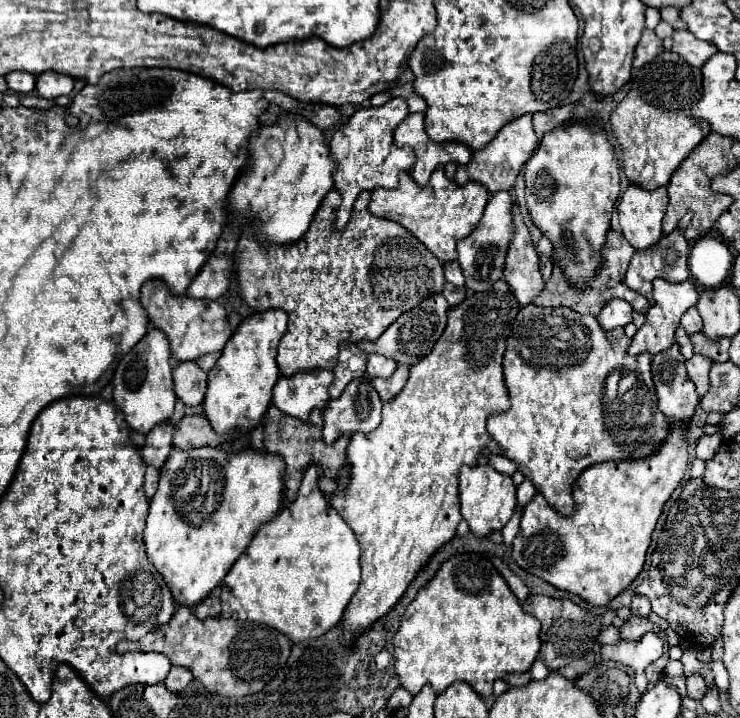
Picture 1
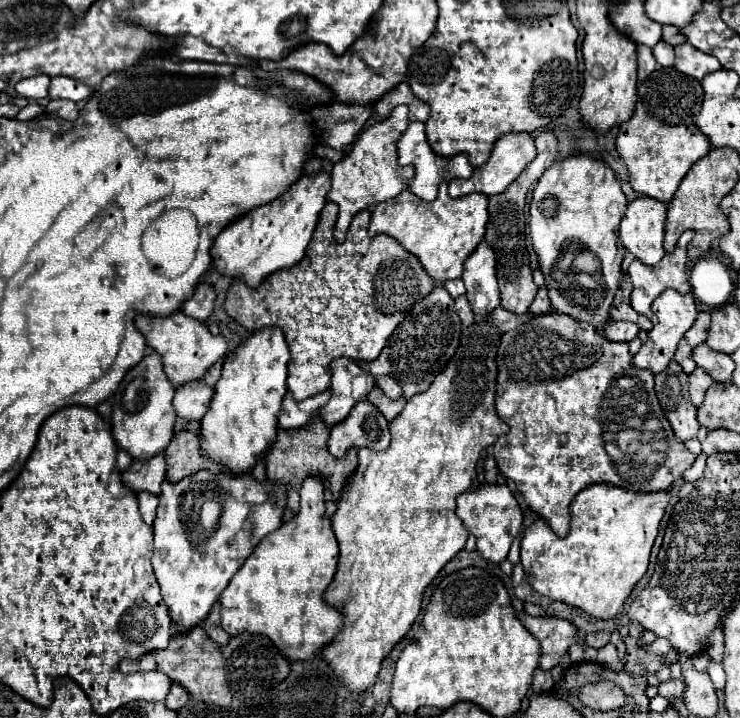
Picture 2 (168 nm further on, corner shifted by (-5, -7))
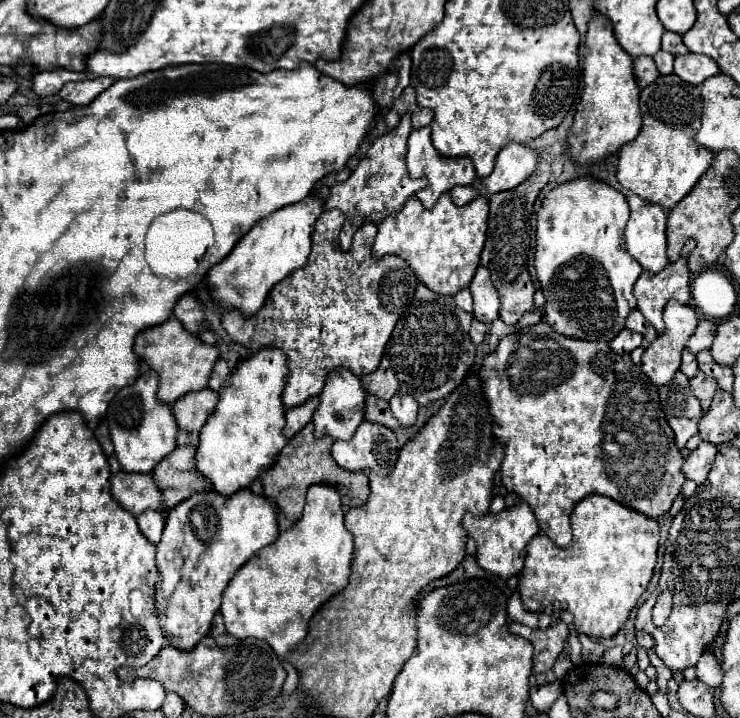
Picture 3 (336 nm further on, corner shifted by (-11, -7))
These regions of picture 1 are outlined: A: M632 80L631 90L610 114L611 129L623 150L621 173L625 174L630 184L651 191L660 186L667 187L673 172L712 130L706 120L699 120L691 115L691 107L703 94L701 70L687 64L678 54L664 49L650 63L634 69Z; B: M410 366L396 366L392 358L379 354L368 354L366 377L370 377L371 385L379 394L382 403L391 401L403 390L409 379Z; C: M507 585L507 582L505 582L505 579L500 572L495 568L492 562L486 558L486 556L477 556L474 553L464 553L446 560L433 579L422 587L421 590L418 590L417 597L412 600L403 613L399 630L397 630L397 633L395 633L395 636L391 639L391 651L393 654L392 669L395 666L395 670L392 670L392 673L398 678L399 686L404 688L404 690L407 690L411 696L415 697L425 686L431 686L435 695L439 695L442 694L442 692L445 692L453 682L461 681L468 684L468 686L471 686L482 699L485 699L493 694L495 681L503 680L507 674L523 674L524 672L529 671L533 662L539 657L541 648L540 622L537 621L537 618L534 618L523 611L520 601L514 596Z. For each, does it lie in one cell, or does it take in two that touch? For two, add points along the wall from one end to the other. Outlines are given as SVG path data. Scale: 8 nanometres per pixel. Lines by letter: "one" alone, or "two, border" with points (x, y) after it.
A: one
B: two, border (398, 367), (389, 377), (374, 376), (370, 378)
C: one

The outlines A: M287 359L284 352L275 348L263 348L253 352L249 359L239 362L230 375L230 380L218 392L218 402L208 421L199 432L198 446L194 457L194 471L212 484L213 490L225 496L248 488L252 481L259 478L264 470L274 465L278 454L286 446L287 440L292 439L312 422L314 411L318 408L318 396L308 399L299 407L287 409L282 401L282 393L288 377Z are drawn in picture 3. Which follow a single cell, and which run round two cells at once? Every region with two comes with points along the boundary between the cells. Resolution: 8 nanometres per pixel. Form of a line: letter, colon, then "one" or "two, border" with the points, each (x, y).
A: two, border (287, 409), (284, 412), (284, 425), (282, 429), (282, 433), (287, 439)

